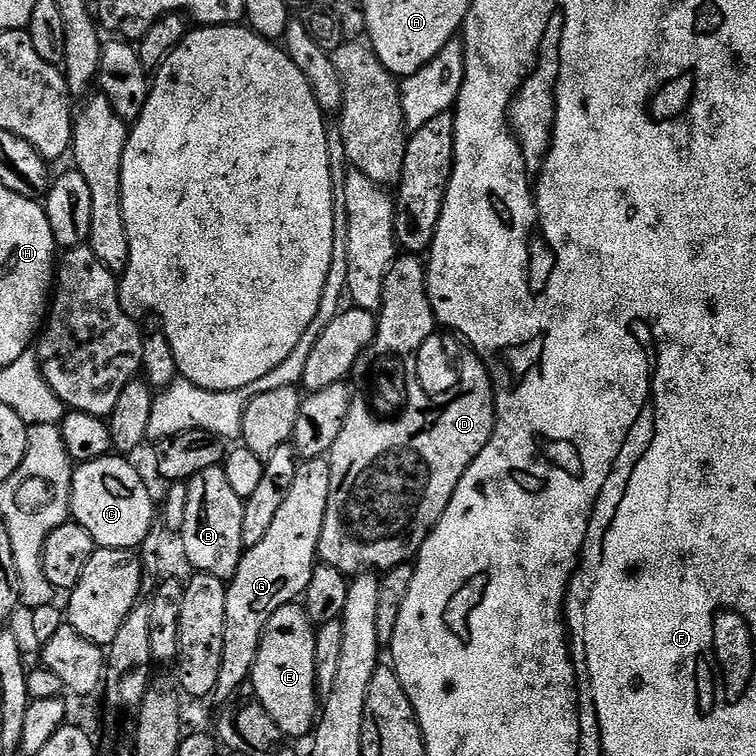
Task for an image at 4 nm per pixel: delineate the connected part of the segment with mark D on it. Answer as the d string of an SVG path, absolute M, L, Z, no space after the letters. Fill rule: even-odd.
M416 254L397 255L396 261L390 266L386 274L386 282L382 290L382 302L378 319L376 321L376 337L372 344L364 351L363 356L357 362L354 369L354 395L352 405L346 414L346 422L342 426L342 434L338 434L338 442L334 442L330 453L330 498L326 502L326 514L322 522L322 534L318 542L318 556L323 563L334 566L334 570L343 572L351 578L361 572L369 570L387 570L398 568L401 564L415 561L420 555L420 547L426 542L426 538L434 530L434 526L446 514L446 506L450 506L450 498L454 498L454 490L458 490L458 482L466 474L468 467L482 454L484 447L490 442L490 438L496 429L496 394L492 390L492 377L484 366L484 361L461 342L459 346L450 346L446 352L446 358L450 362L450 368L454 370L454 384L444 392L430 392L422 378L420 378L420 354L426 338L438 331L436 315L430 306L428 297L428 269L425 261Z

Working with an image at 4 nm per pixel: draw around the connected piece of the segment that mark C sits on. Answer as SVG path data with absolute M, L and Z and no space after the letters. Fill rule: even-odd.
M109 454L94 462L79 465L72 473L72 510L71 519L81 524L96 543L97 548L126 548L136 550L143 545L146 537L154 530L158 520L158 504L152 501L152 492L140 472L131 464L131 459L120 454Z

